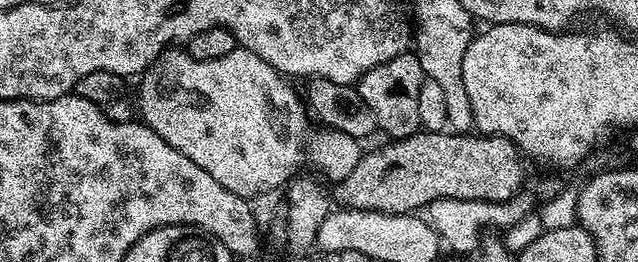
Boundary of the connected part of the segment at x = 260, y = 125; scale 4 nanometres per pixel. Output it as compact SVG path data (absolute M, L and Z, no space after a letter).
M237 49L225 57L217 57L217 61L197 61L191 55L188 55L186 50L175 50L179 51L164 50L163 54L143 72L138 80L138 83L140 83L137 111L138 114L139 111L143 114L140 115L142 122L153 128L157 137L161 137L169 145L173 145L173 149L177 149L177 153L185 153L185 157L189 157L189 161L193 161L193 165L201 165L201 169L205 169L205 173L209 173L209 177L213 177L213 181L217 181L217 185L229 189L229 193L250 197L266 191L279 191L302 168L299 166L303 163L303 138L307 135L308 116L305 114L305 107L300 96L298 99L291 92L291 87L287 84L290 82L278 71L274 71L268 63L261 61L261 57L257 57L257 53L252 51Z

